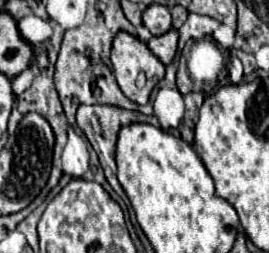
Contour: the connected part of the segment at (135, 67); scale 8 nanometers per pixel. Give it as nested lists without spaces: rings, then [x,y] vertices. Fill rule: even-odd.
[[[118,32],[114,42],[112,42],[112,52],[110,52],[114,76],[118,80],[120,90],[138,104],[146,104],[150,98],[152,88],[158,84],[160,78],[164,78],[164,64],[148,50],[148,44],[142,42],[140,38],[128,34],[128,32]],[[138,74],[146,74],[146,86],[138,88],[136,78]]]

